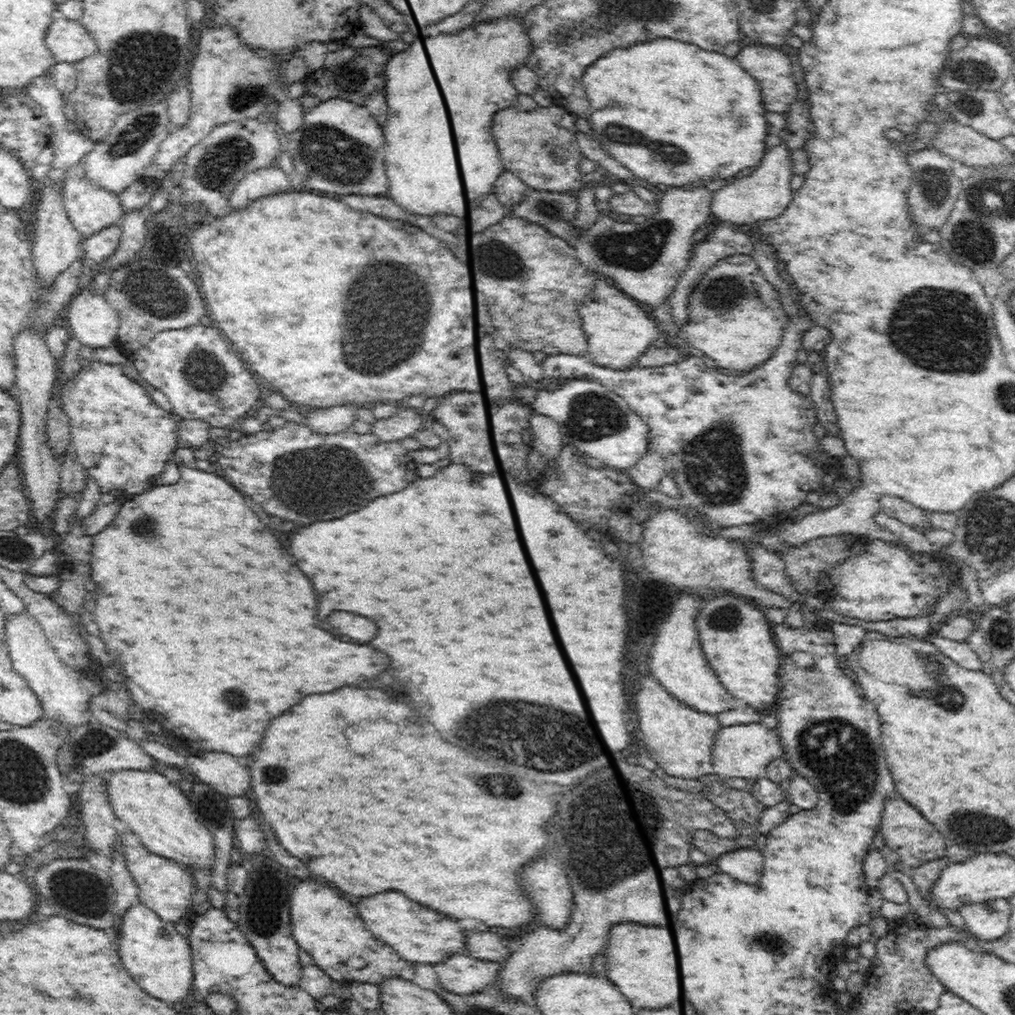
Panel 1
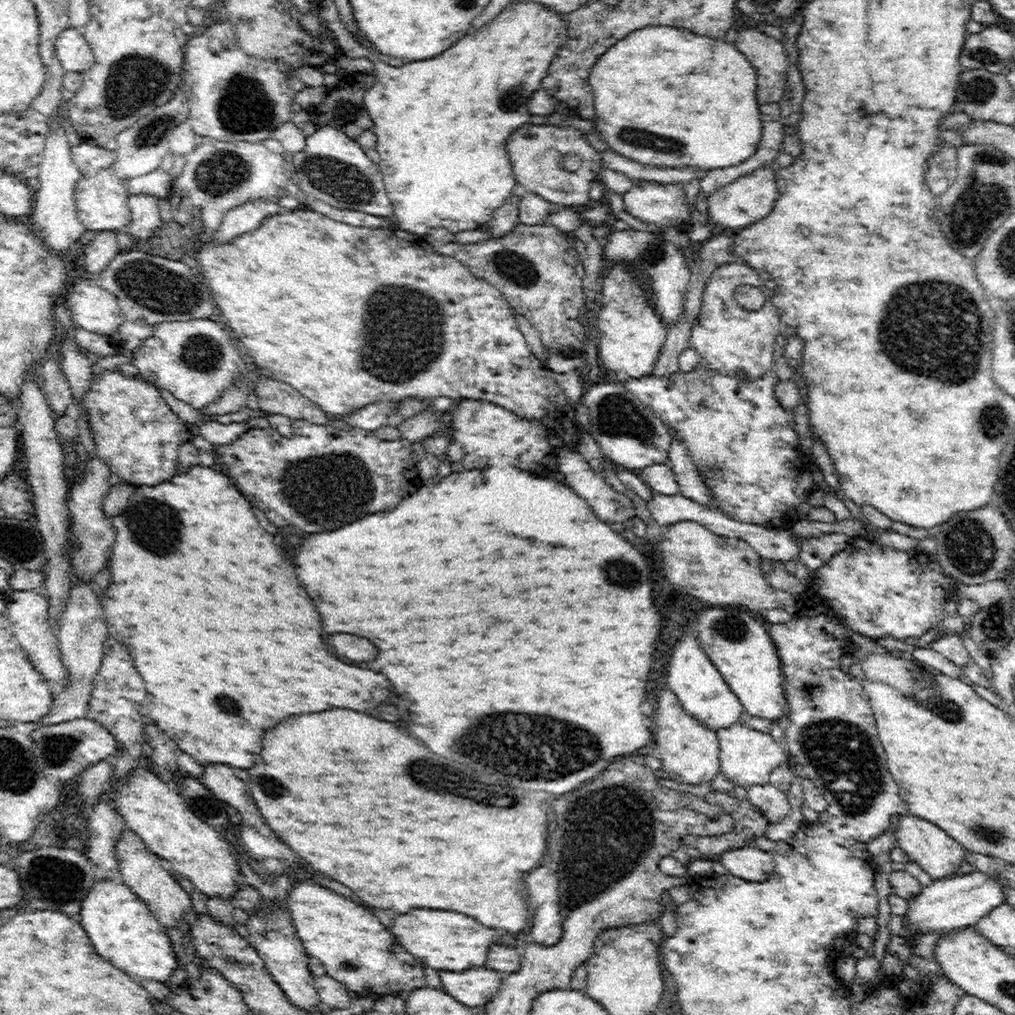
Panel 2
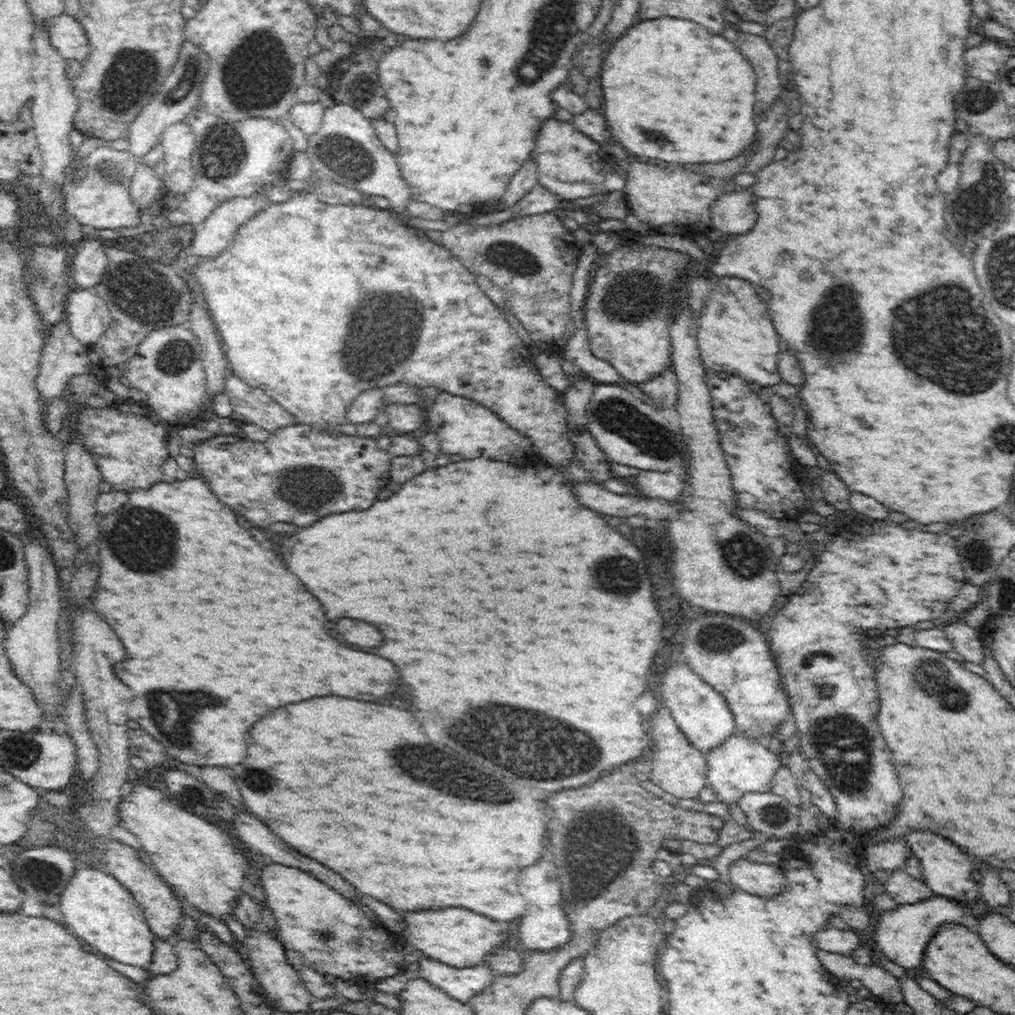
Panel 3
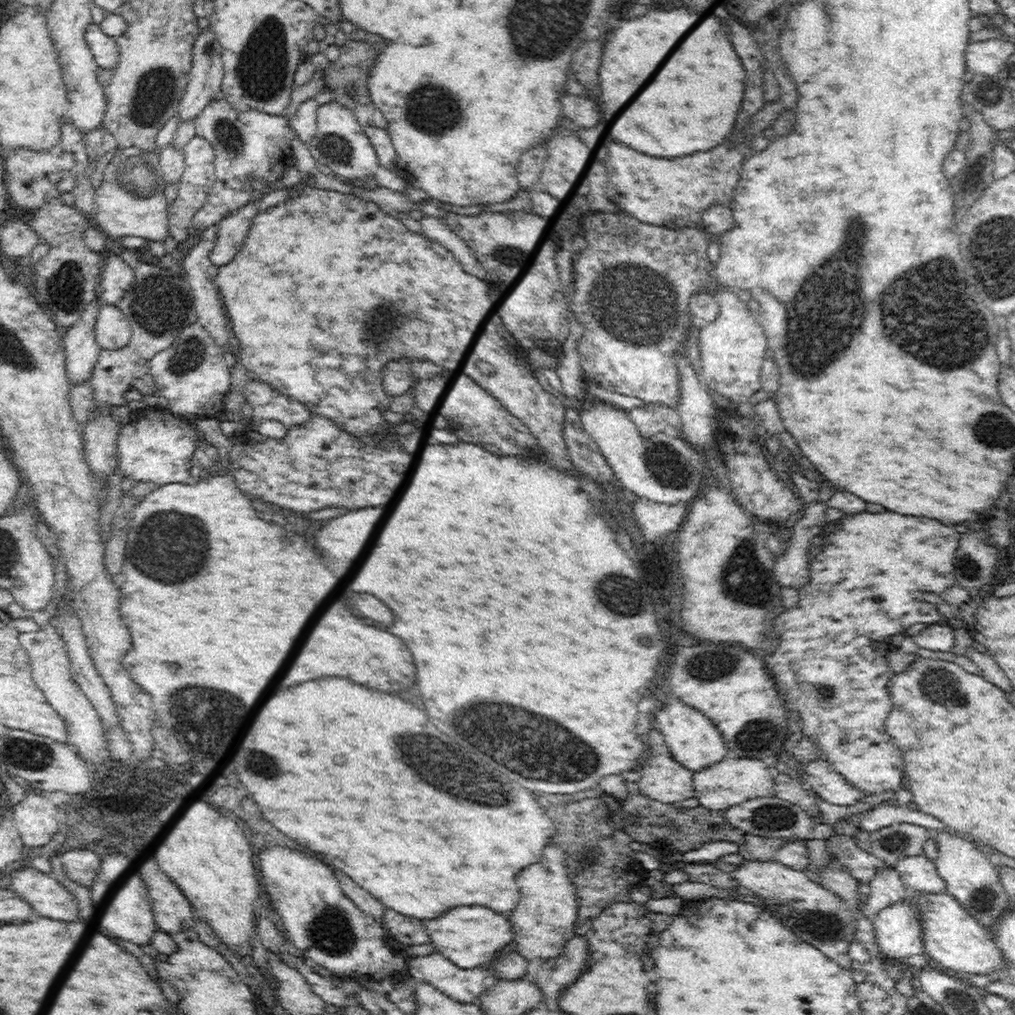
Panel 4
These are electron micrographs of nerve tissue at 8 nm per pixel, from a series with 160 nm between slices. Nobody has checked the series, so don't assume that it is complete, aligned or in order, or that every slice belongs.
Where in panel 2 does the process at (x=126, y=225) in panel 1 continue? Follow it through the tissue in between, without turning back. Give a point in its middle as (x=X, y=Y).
(x=145, y=207)

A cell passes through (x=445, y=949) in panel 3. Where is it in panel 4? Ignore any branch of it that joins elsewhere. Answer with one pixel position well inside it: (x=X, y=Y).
(x=471, y=937)

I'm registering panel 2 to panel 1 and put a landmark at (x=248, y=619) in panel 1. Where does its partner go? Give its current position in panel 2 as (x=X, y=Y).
(x=247, y=630)

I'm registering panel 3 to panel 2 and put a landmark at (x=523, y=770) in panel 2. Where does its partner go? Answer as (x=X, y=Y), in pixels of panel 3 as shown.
(x=516, y=766)

